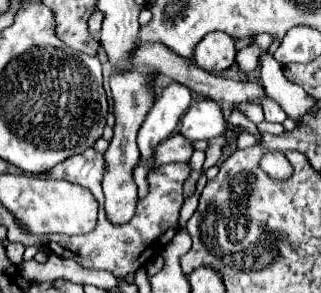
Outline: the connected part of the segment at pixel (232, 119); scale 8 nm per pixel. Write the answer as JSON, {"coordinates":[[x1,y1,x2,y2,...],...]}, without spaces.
{"coordinates":[[234,110,234,112,231,112,229,116,229,124,232,124,232,126,243,126,246,128,251,134,261,139,261,133,259,132,256,124,252,123,240,110]]}

